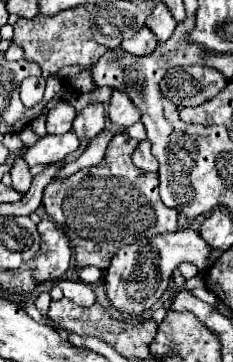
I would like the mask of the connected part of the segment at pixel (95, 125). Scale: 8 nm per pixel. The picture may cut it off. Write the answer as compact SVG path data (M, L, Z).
M88 104L82 112L78 112L74 120L74 132L80 140L90 140L104 130L104 120L104 104Z

